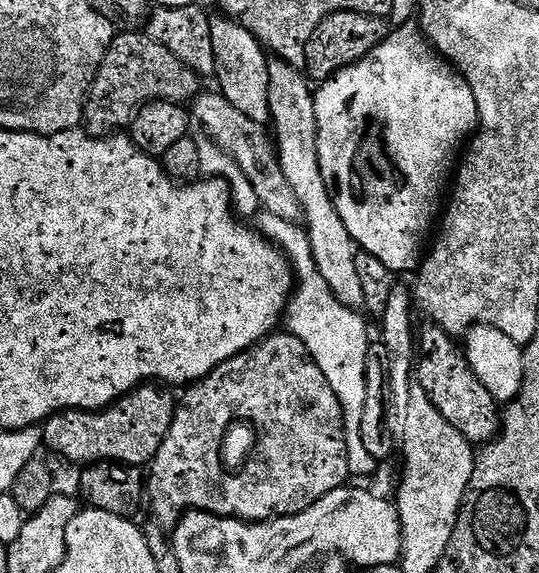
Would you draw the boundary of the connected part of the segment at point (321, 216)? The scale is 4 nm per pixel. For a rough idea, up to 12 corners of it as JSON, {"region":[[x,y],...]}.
{"region":[[269,62],[269,122],[319,273],[364,307],[347,232],[319,168],[314,87]]}

